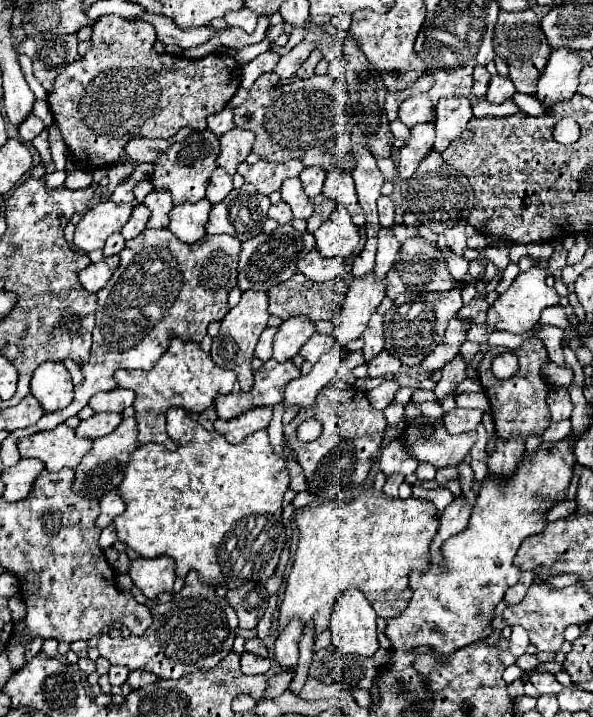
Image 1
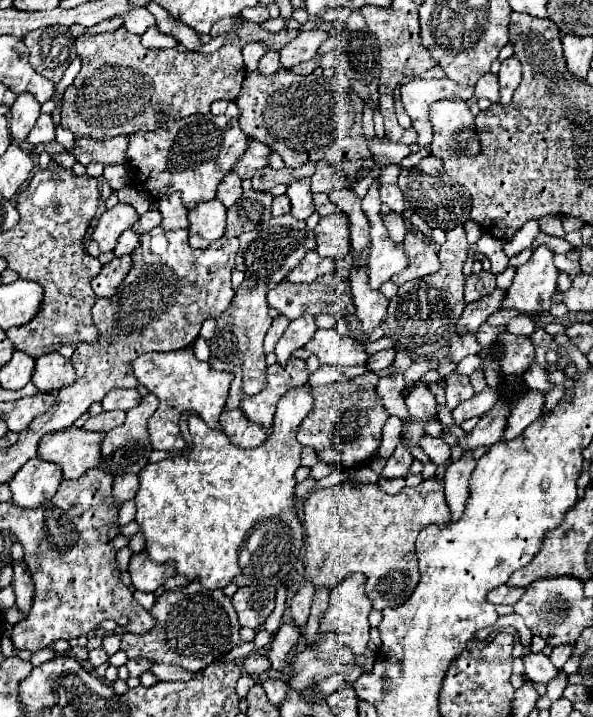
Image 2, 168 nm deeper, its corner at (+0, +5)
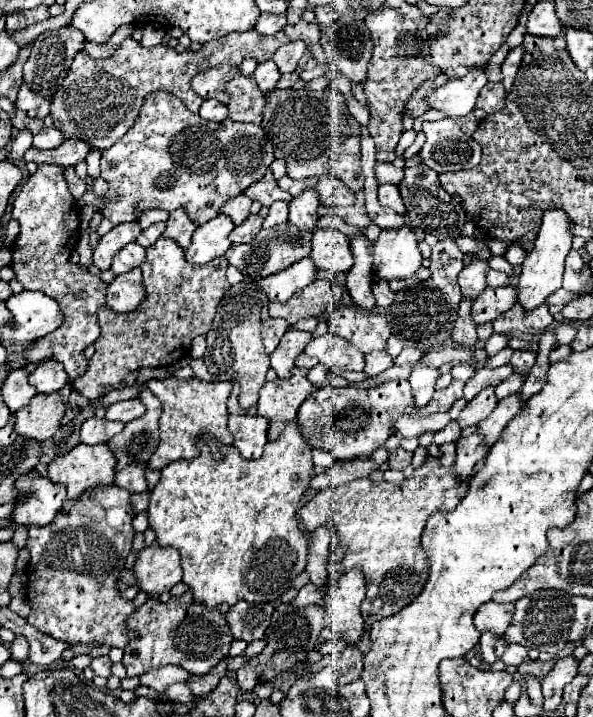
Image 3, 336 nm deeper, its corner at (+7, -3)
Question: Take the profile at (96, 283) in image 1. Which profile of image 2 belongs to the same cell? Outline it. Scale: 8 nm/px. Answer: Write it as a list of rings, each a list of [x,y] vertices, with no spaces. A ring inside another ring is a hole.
[[[120,256],[114,258],[112,262],[104,264],[100,274],[92,278],[92,288],[96,296],[112,296],[116,292],[116,288],[120,286],[120,282],[124,280],[124,276],[128,274],[132,266],[132,258],[130,256]]]

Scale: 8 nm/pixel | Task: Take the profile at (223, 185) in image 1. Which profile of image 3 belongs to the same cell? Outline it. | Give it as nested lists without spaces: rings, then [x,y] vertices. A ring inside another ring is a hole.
[[[239,194],[233,200],[229,200],[221,208],[221,212],[227,214],[235,224],[243,224],[249,218],[249,214],[251,214],[251,200],[245,194]]]

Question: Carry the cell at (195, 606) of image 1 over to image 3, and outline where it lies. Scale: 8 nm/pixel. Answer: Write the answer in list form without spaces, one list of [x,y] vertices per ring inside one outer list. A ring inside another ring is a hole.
[[[189,590],[181,598],[171,598],[169,602],[149,598],[141,608],[133,612],[133,616],[129,616],[127,626],[129,646],[125,648],[123,656],[127,676],[141,676],[167,664],[181,666],[193,676],[203,676],[229,656],[229,644],[233,640],[227,620],[219,608],[207,608],[199,604],[193,600]]]

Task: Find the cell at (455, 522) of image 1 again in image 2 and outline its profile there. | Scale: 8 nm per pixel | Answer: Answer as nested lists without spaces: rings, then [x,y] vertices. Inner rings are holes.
[[[466,450],[458,462],[454,462],[446,468],[444,494],[446,494],[446,502],[450,506],[450,512],[452,512],[450,522],[460,520],[460,516],[464,514],[466,500],[470,496],[470,474],[472,474],[474,466],[476,466],[476,462],[472,460],[470,450]]]

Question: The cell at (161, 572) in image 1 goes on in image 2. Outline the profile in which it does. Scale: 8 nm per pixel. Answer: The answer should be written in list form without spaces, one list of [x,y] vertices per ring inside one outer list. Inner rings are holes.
[[[140,552],[132,556],[128,572],[132,576],[132,584],[136,586],[136,590],[156,592],[156,588],[160,588],[168,578],[176,576],[176,566],[168,562],[152,562],[146,552]]]

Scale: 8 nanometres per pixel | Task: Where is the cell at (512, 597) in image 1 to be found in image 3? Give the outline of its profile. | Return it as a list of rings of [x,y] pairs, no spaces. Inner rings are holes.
[[[485,602],[475,614],[475,626],[481,632],[493,632],[497,636],[505,636],[505,630],[511,622],[515,606],[513,604],[497,604]]]

